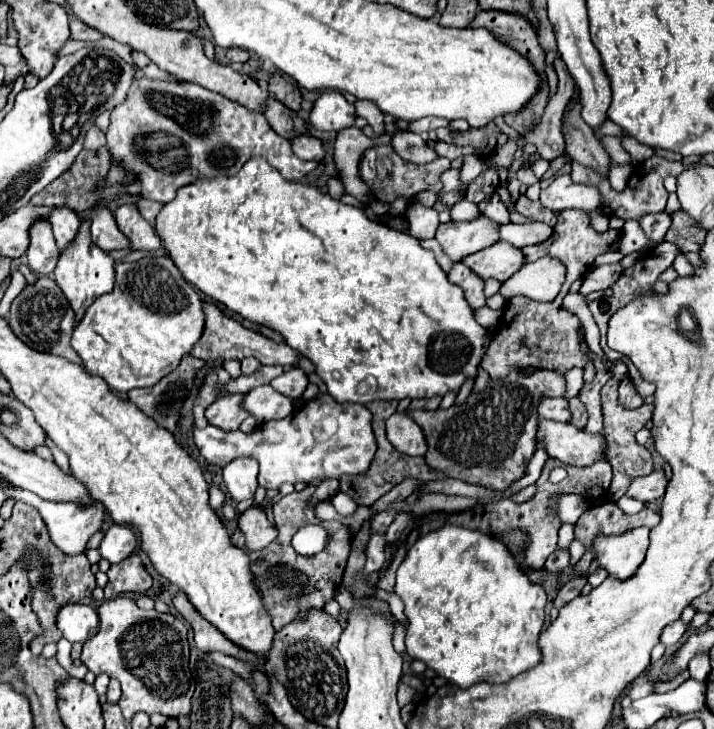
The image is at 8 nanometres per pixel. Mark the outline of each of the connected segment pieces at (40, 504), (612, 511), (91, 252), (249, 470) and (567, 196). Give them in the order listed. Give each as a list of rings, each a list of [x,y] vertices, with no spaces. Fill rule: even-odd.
[[[10,488],[8,492],[12,494],[14,500],[22,500],[22,502],[26,502],[26,504],[30,504],[30,506],[34,506],[34,508],[40,510],[40,516],[42,516],[42,520],[44,520],[46,526],[48,526],[48,532],[50,532],[52,542],[54,542],[64,554],[70,554],[70,556],[82,554],[82,552],[86,550],[88,538],[90,538],[96,530],[102,528],[102,518],[104,518],[104,514],[106,514],[106,510],[104,510],[102,504],[78,506],[78,504],[70,504],[70,502],[50,502],[50,500],[38,498],[38,496],[32,494],[32,492],[20,490],[20,488]]]
[[[606,502],[606,504],[600,504],[600,506],[588,508],[574,526],[576,538],[586,548],[586,554],[576,564],[576,572],[580,576],[588,574],[590,564],[594,560],[594,550],[590,550],[590,544],[594,542],[594,538],[598,534],[602,534],[602,536],[620,536],[620,534],[624,534],[632,528],[638,528],[638,526],[654,528],[658,522],[660,522],[660,514],[656,514],[650,508],[644,508],[642,512],[634,514],[634,516],[624,514],[614,502]]]
[[[88,222],[80,224],[78,236],[74,240],[72,246],[68,246],[58,260],[58,266],[54,270],[54,280],[60,286],[60,290],[64,292],[70,308],[76,314],[76,322],[82,320],[82,316],[86,314],[88,306],[102,294],[110,292],[114,288],[114,260],[110,258],[108,252],[100,250],[98,246],[92,244],[90,240],[90,230],[88,230]]]
[[[234,458],[234,462],[228,462],[228,466],[224,466],[224,484],[234,502],[254,498],[254,492],[258,488],[256,476],[258,462],[254,462],[254,458]]]
[[[558,176],[552,186],[542,190],[540,194],[540,202],[552,212],[560,212],[564,208],[596,210],[600,198],[602,194],[598,194],[596,186],[576,184],[570,176]]]

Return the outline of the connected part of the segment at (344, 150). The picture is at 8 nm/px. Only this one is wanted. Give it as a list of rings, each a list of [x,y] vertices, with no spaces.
[[[352,126],[342,132],[338,132],[336,146],[334,146],[334,162],[338,170],[338,178],[342,180],[346,192],[358,200],[370,194],[370,188],[358,178],[358,162],[366,148],[370,148],[374,142],[362,134],[360,128]]]

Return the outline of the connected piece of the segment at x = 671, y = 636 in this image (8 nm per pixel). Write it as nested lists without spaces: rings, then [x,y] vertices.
[[[676,620],[676,622],[668,624],[668,626],[662,630],[662,634],[660,634],[660,642],[666,644],[666,646],[674,646],[674,644],[684,636],[686,628],[688,628],[688,626],[686,626],[682,620]]]

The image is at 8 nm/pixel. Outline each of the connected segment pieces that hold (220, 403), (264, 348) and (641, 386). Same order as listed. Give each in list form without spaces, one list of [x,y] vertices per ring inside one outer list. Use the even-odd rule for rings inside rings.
[[[232,394],[218,398],[212,402],[210,408],[206,408],[206,418],[212,426],[218,426],[224,432],[234,432],[240,428],[242,420],[248,418],[248,412],[240,408],[244,394]]]
[[[204,304],[204,314],[206,314],[206,328],[202,338],[196,342],[194,350],[190,354],[194,354],[200,360],[206,362],[216,362],[216,360],[242,360],[246,356],[256,356],[262,364],[266,366],[298,366],[300,360],[300,352],[292,350],[288,344],[276,344],[274,340],[264,338],[262,334],[244,328],[240,322],[236,322],[234,318],[226,316],[222,310],[218,310],[216,306]]]
[[[624,360],[624,362],[626,362],[626,366],[628,366],[628,374],[630,374],[630,378],[632,378],[636,390],[638,390],[644,398],[646,398],[646,396],[652,396],[652,394],[654,394],[654,384],[646,382],[646,380],[640,376],[638,368],[636,368],[632,362],[628,362],[628,360]]]

